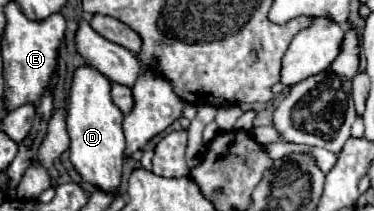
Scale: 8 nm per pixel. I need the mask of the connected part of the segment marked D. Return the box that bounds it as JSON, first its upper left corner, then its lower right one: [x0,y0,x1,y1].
[68,66,124,194]

